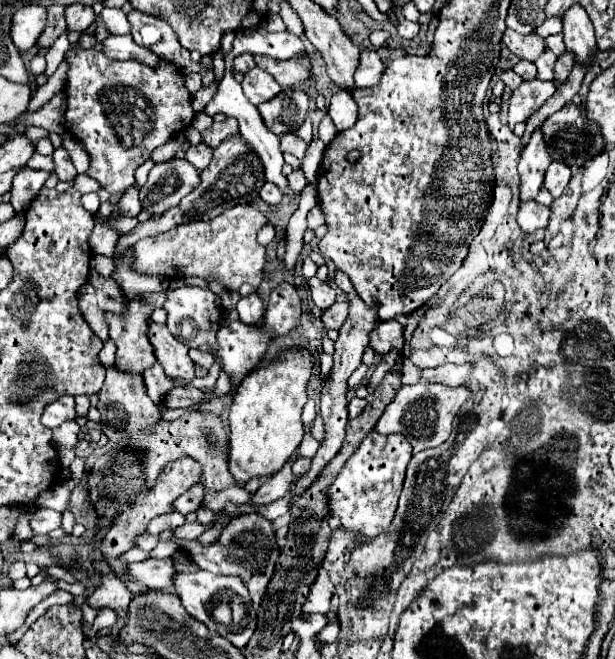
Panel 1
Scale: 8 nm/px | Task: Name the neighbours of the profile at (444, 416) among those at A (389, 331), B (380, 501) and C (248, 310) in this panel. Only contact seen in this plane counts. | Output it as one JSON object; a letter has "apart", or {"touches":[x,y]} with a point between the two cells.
{"A":"apart","B":{"touches":[397,433]},"C":"apart"}

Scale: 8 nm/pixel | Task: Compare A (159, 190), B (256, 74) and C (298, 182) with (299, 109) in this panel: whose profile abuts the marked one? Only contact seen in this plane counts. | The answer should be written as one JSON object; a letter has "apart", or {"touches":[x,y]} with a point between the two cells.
{"A":"apart","B":{"touches":[269,98]},"C":"apart"}

